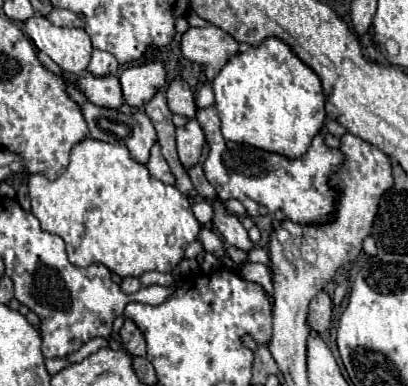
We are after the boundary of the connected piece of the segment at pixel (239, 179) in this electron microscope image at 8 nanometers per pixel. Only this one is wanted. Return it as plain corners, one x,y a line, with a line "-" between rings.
214,106
202,108
196,114
206,140
210,144
210,154
204,160
202,168
208,182
216,188
222,202
236,198
246,208
247,214
257,217
261,214
274,214
282,210
286,218
294,224
328,224
334,220
338,192
328,184
330,174
336,174
342,168
344,154
338,148
328,148
324,136
318,134
308,152
302,158
286,158
274,152
266,152
246,144
230,144
220,132
220,118

